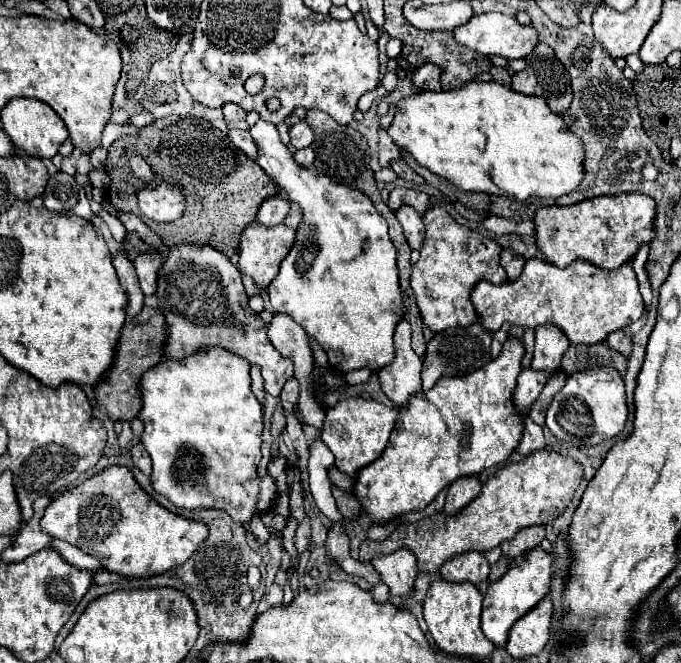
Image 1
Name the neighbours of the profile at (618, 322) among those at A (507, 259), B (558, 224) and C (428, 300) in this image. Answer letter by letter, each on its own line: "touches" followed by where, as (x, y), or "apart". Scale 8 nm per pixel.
A: touches (519, 274)
B: touches (586, 262)
C: touches (472, 289)

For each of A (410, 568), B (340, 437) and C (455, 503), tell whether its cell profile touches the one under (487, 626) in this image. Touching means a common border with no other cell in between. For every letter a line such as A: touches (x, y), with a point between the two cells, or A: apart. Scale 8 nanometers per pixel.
A: apart
B: apart
C: apart

